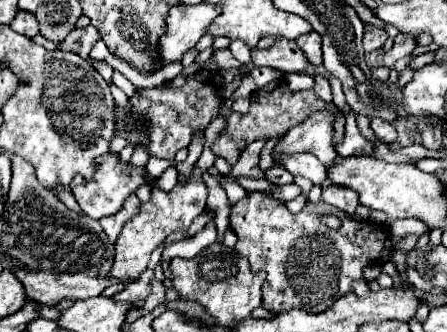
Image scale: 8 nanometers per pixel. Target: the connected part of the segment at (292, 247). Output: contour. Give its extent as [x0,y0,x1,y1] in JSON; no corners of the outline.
[230,191,388,313]

